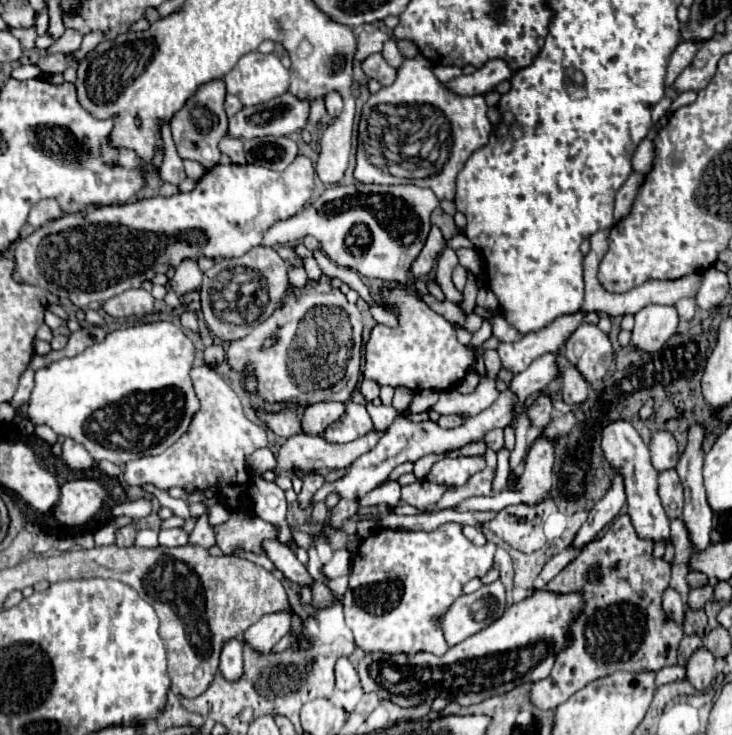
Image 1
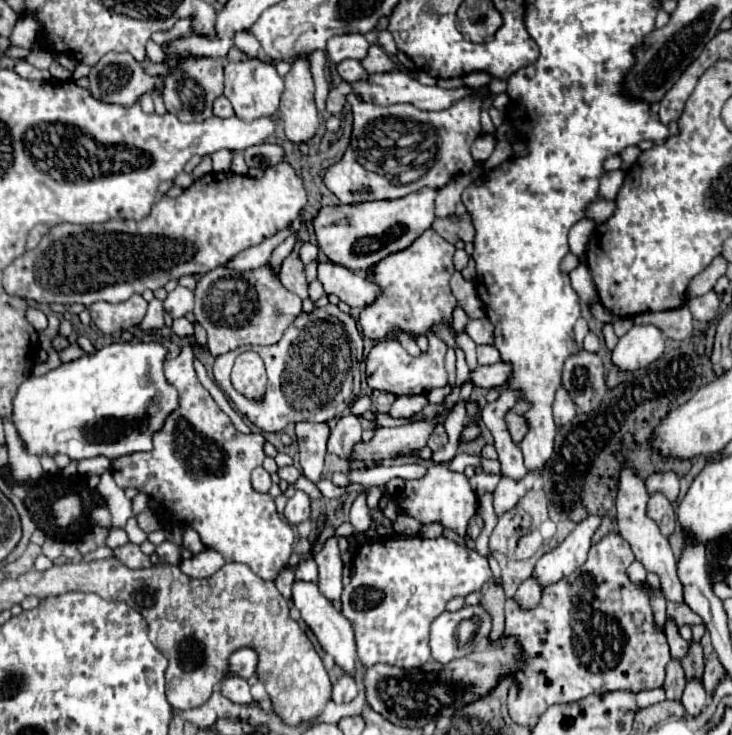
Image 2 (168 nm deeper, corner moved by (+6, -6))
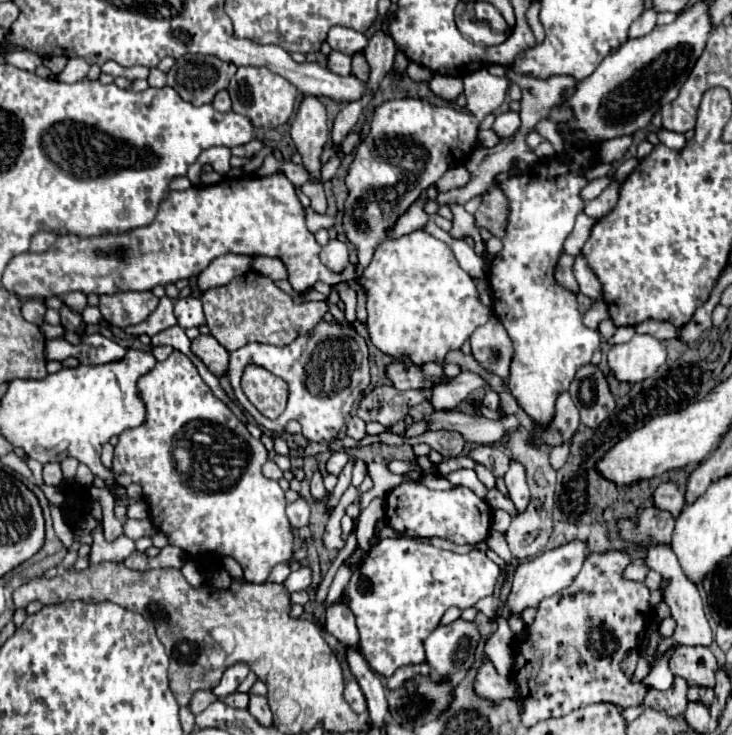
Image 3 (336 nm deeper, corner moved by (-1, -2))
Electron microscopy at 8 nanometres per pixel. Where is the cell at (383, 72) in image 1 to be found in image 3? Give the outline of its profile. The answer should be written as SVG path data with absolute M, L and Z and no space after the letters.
M331 52L327 56L327 68L339 76L349 76L351 74L351 56L343 52Z

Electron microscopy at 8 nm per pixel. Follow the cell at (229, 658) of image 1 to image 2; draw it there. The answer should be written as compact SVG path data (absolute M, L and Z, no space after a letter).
M234 674L222 678L222 682L220 682L220 692L222 692L226 698L230 698L232 702L236 702L236 704L248 704L248 702L252 702L248 682L246 682L244 678L240 678L240 676L234 676Z

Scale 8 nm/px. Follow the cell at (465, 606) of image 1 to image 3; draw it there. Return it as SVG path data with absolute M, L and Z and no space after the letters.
M455 620L451 626L439 626L425 642L425 660L441 678L459 670L469 670L475 660L479 632L473 622Z

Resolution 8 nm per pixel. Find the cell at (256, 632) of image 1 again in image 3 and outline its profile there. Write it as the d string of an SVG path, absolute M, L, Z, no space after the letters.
M235 664L235 666L231 666L231 668L227 668L225 670L225 674L223 674L223 678L221 678L221 682L211 690L213 694L217 694L217 698L219 700L223 700L225 696L229 696L231 692L235 692L237 690L237 686L245 680L245 676L249 674L249 670L247 670L247 666L243 666L243 664Z

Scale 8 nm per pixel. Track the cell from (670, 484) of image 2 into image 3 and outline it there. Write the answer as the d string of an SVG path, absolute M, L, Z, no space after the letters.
M669 482L669 484L661 484L661 486L655 490L653 498L655 498L655 506L657 506L659 510L671 512L673 518L677 518L677 516L681 514L683 506L685 506L683 492L679 490L679 486L675 486L675 484L671 484L671 482Z

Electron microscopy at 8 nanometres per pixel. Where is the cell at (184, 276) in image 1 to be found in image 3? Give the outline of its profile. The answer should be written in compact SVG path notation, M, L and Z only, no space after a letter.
M183 298L175 302L175 316L177 316L177 324L187 330L193 326L203 326L205 324L205 316L203 316L203 308L201 308L201 300L199 298Z

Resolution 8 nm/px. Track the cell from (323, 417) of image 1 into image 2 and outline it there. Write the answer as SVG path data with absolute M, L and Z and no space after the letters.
M298 422L296 442L300 448L300 466L308 480L318 482L326 456L326 440L330 436L330 426L326 422Z

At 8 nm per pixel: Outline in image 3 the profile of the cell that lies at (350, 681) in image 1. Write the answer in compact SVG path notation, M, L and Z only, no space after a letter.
M353 678L351 682L347 682L347 686L345 686L345 700L347 700L347 704L353 708L355 714L361 714L361 712L367 710L365 694L363 694L363 690L359 688L359 684L357 684L355 678Z

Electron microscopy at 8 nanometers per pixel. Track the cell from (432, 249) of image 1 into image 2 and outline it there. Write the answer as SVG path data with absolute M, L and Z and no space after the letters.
M430 228L420 238L416 238L416 242L408 250L402 250L400 254L390 254L388 258L384 258L384 262L378 262L370 270L370 278L378 286L382 286L384 294L376 298L372 306L366 306L360 314L358 322L364 336L380 340L394 330L424 334L424 330L430 330L434 322L450 322L452 310L458 304L448 286L448 280L454 272L454 250L456 248L452 244L448 244Z

